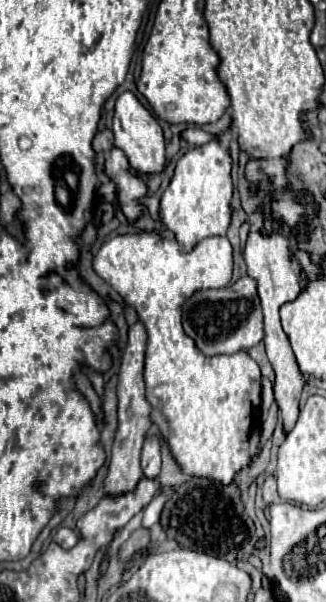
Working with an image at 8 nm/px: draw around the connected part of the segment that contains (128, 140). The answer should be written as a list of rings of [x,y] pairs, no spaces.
[[[130,90],[122,92],[116,98],[112,132],[114,132],[114,144],[124,150],[124,154],[134,170],[138,170],[140,174],[156,174],[164,168],[164,160],[166,160],[164,144],[166,144],[166,140],[164,140],[162,128],[160,128],[158,120],[152,116],[152,112],[148,108],[144,108],[142,102],[136,98],[136,94]]]

